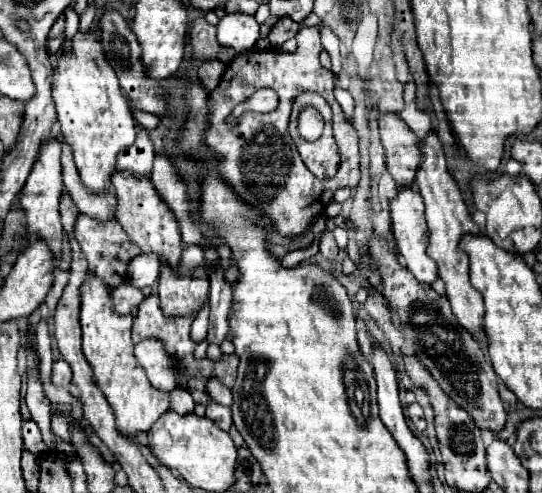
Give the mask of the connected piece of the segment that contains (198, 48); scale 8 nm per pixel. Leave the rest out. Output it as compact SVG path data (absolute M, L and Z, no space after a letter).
M198 17L190 27L190 49L196 59L212 59L224 51L230 51L230 47L216 41L216 29L210 27L202 17Z

